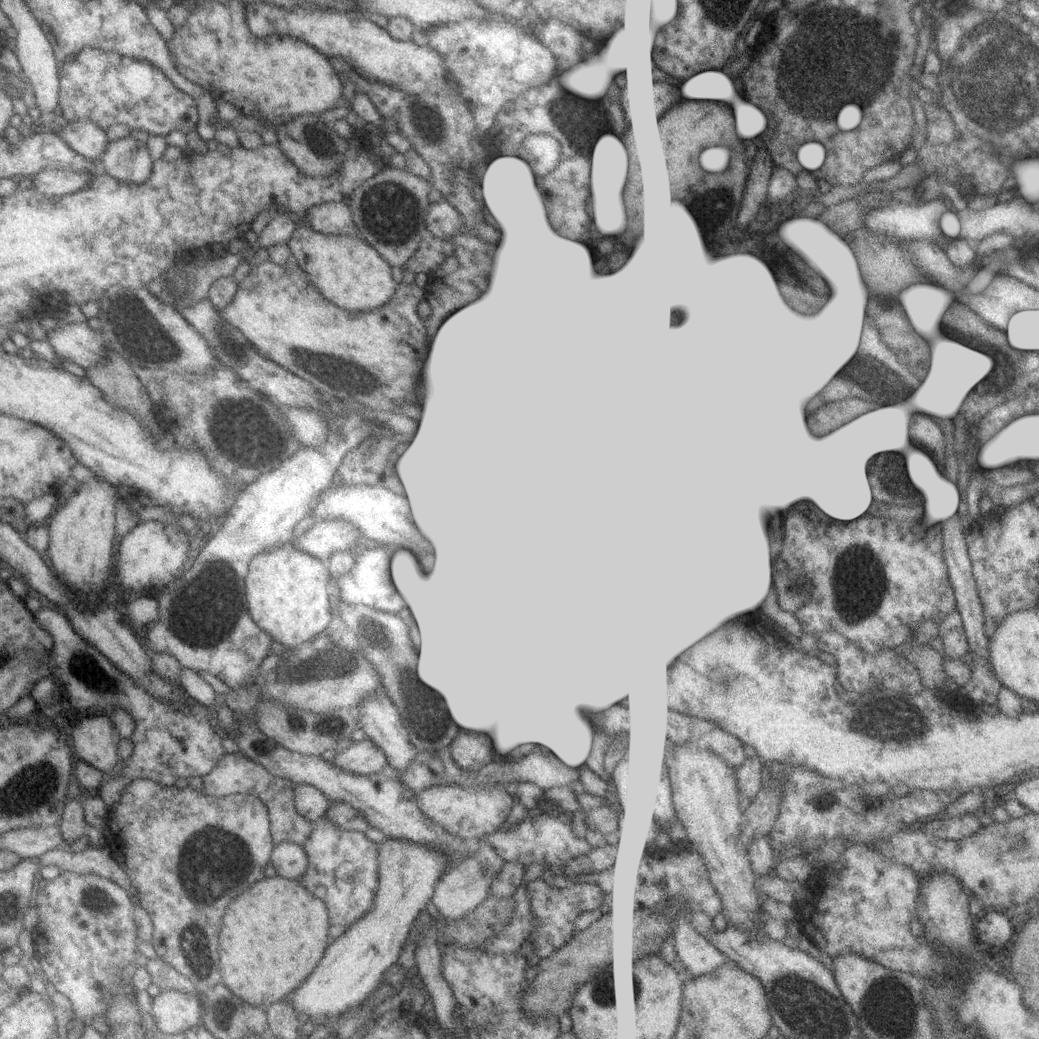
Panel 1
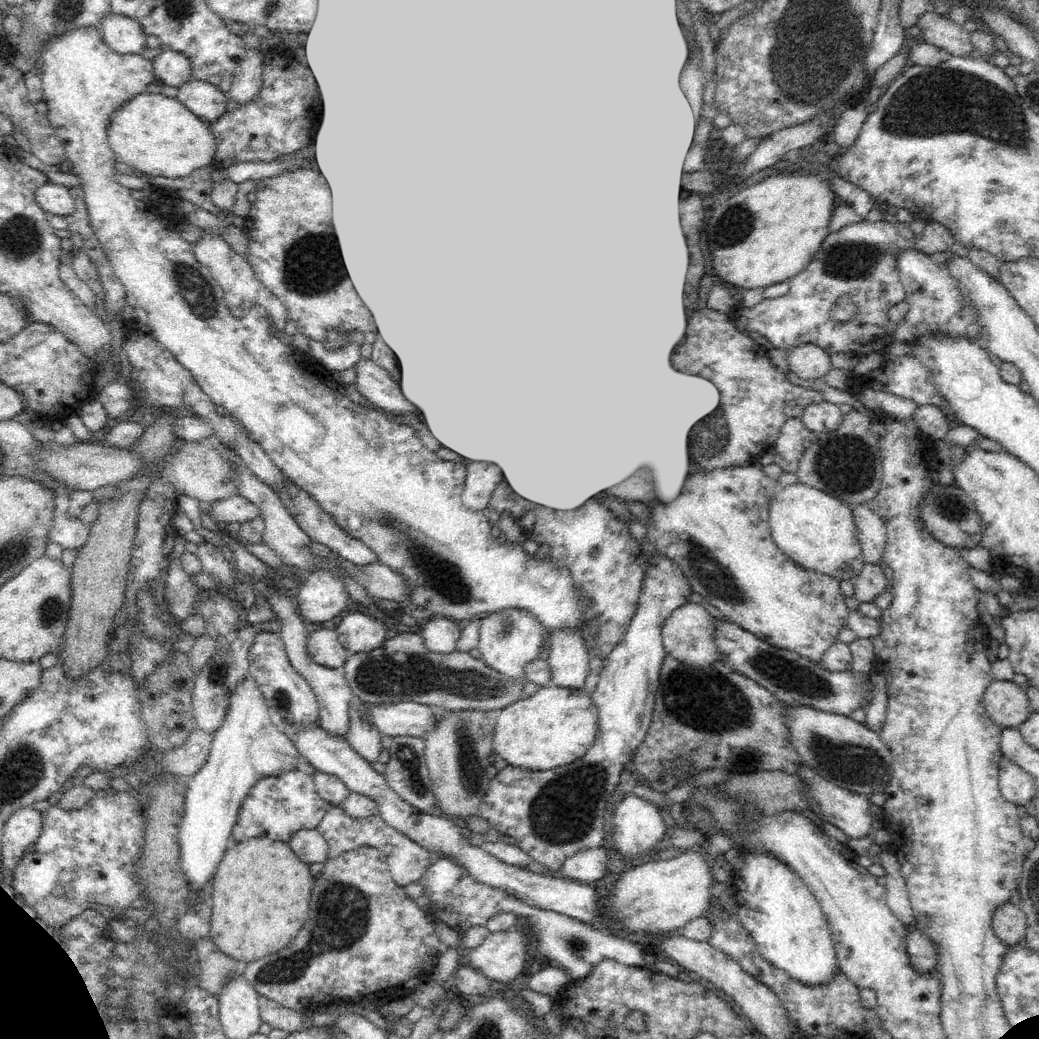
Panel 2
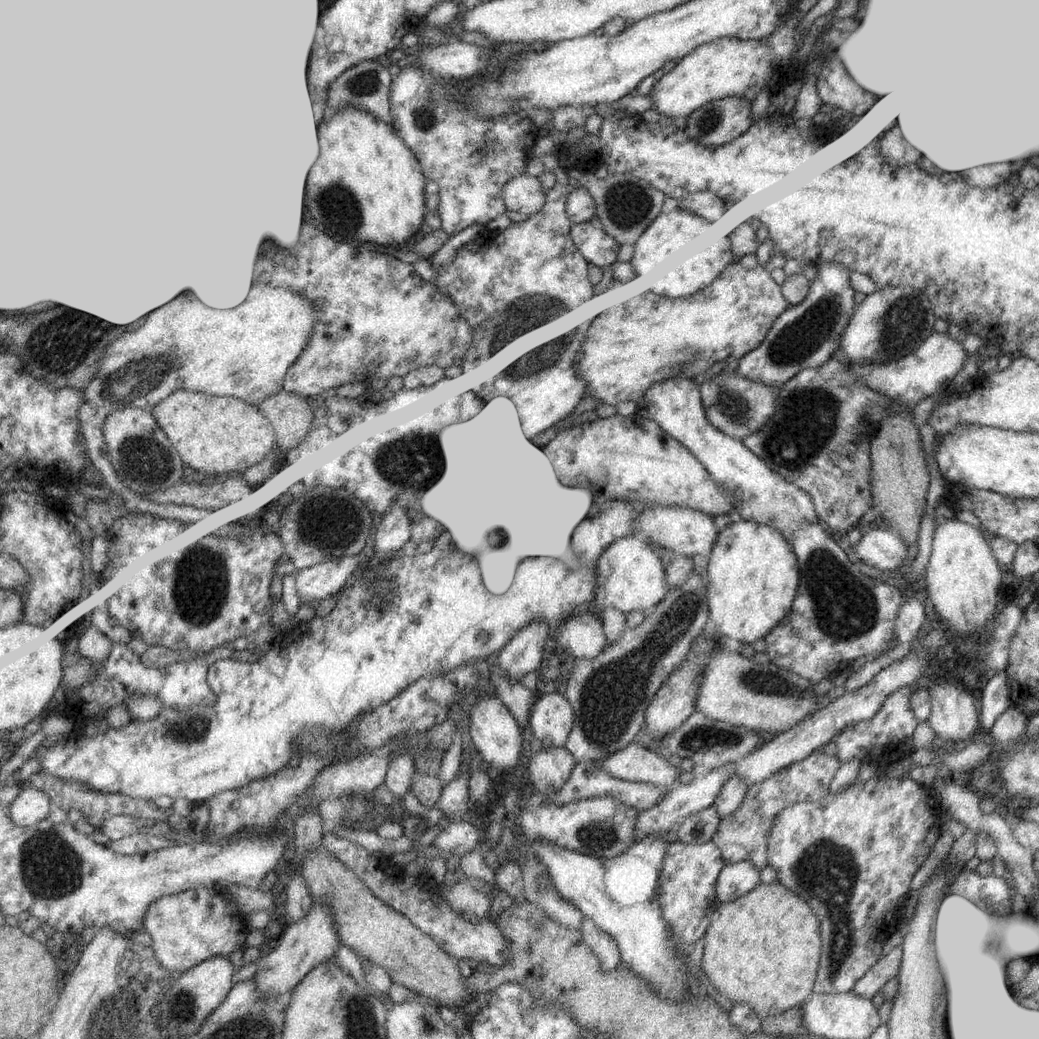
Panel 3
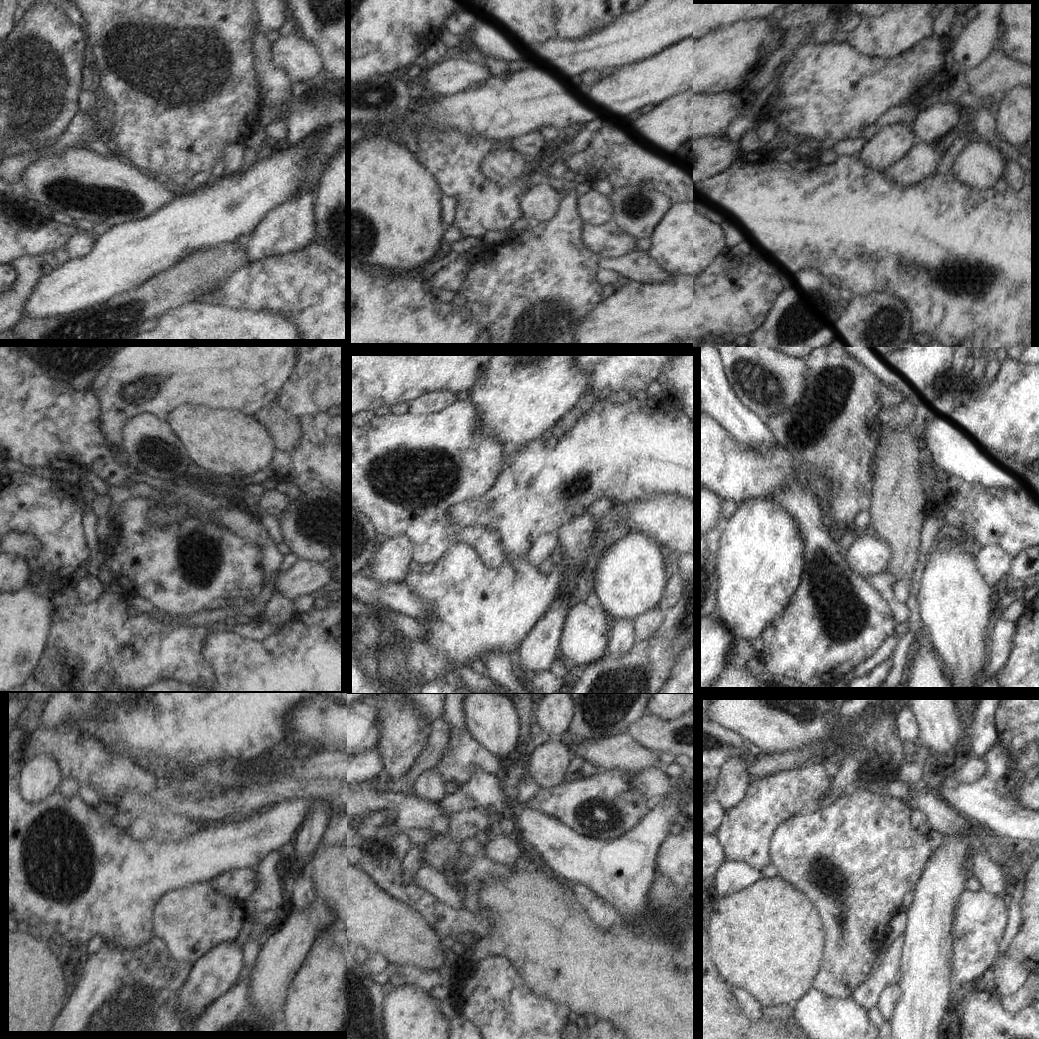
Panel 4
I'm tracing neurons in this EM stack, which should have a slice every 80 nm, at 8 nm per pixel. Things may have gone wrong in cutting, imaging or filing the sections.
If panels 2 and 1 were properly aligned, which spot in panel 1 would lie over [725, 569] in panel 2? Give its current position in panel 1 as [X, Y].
[342, 361]

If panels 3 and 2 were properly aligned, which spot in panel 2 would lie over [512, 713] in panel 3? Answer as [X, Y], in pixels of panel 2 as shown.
[350, 600]

